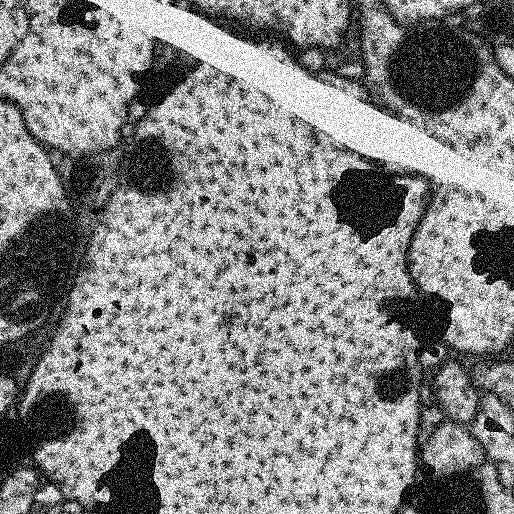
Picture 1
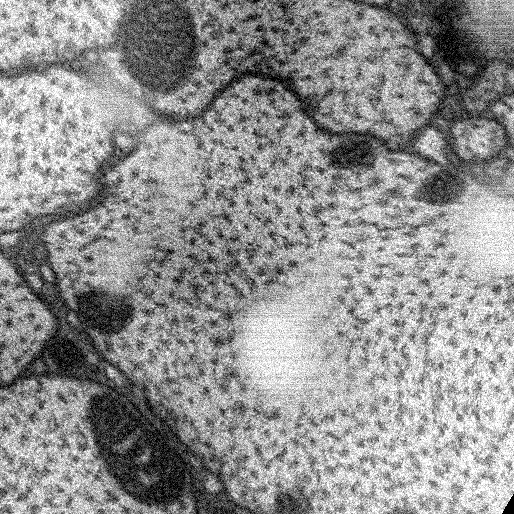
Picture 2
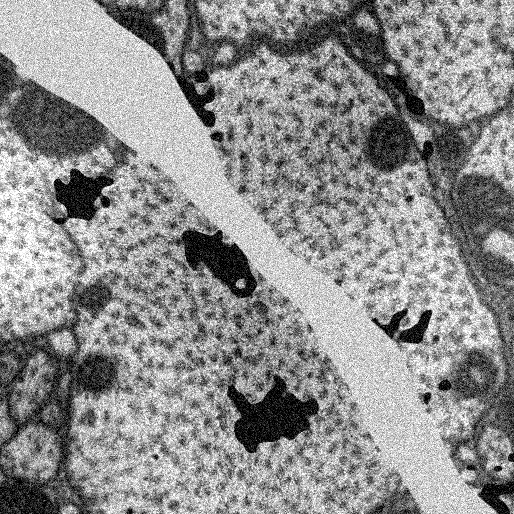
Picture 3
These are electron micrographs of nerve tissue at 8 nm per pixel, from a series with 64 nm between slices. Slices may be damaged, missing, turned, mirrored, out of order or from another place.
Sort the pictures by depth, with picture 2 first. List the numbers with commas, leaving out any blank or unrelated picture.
2, 3, 1

